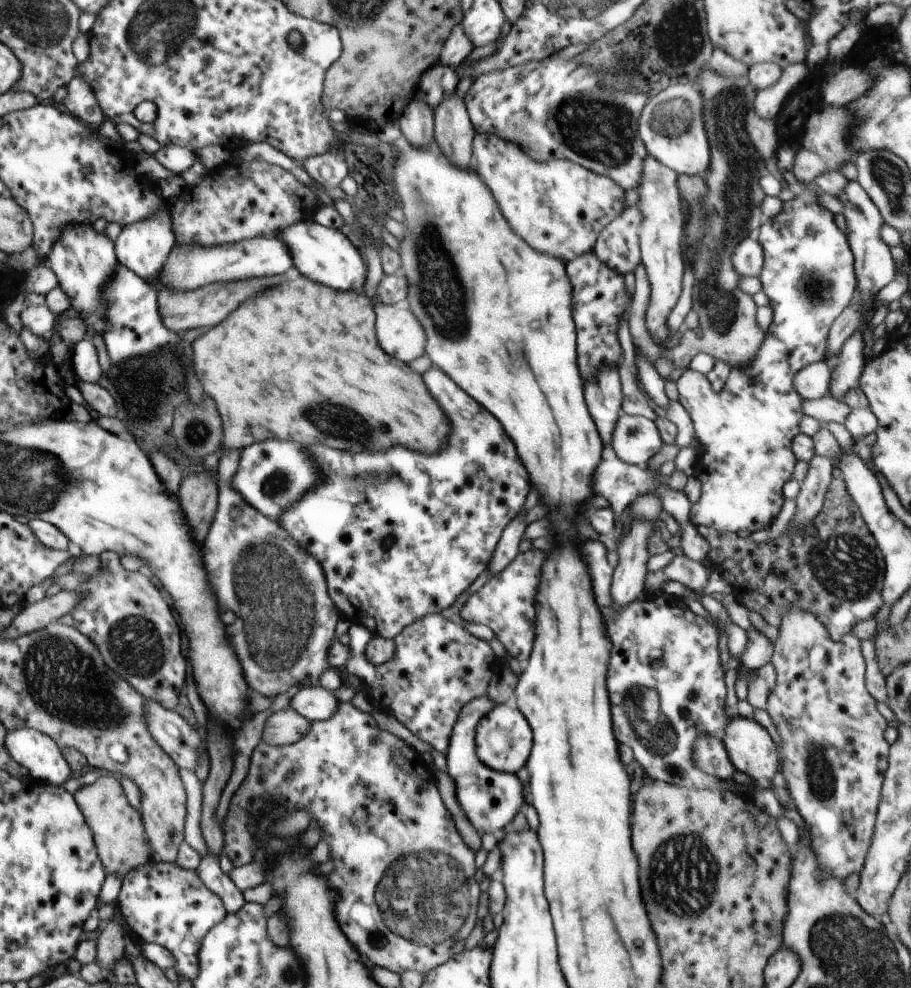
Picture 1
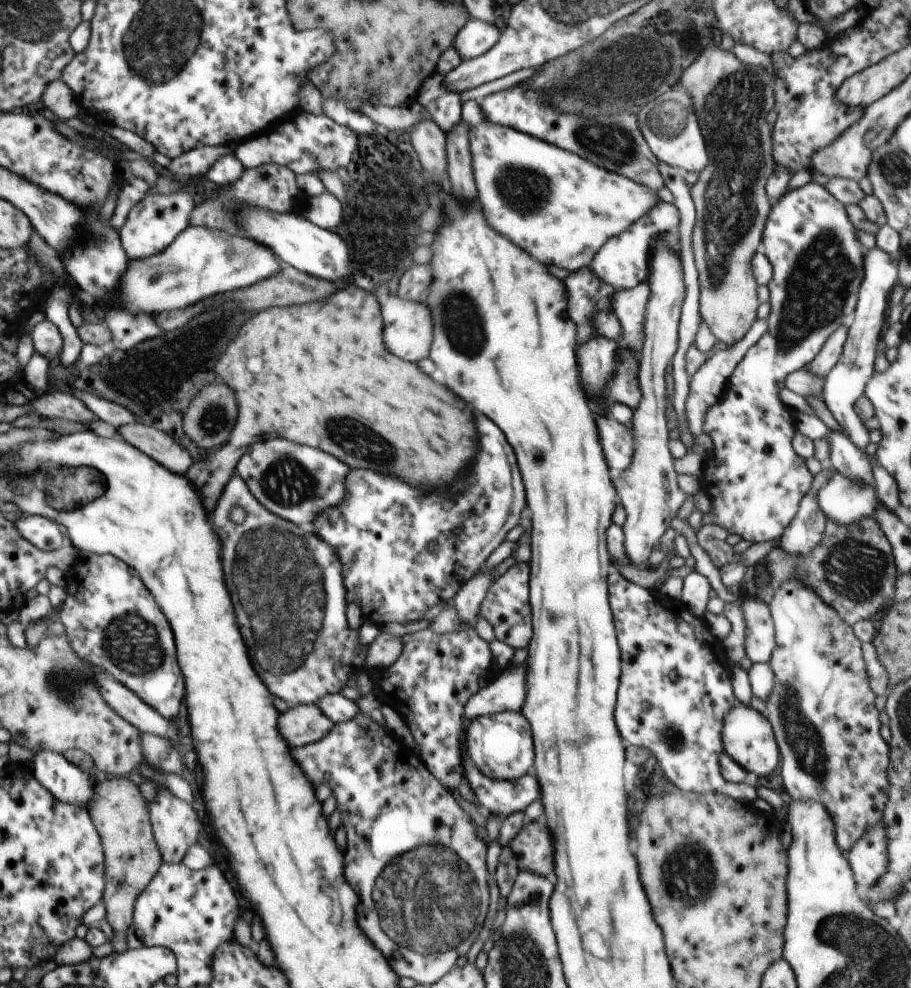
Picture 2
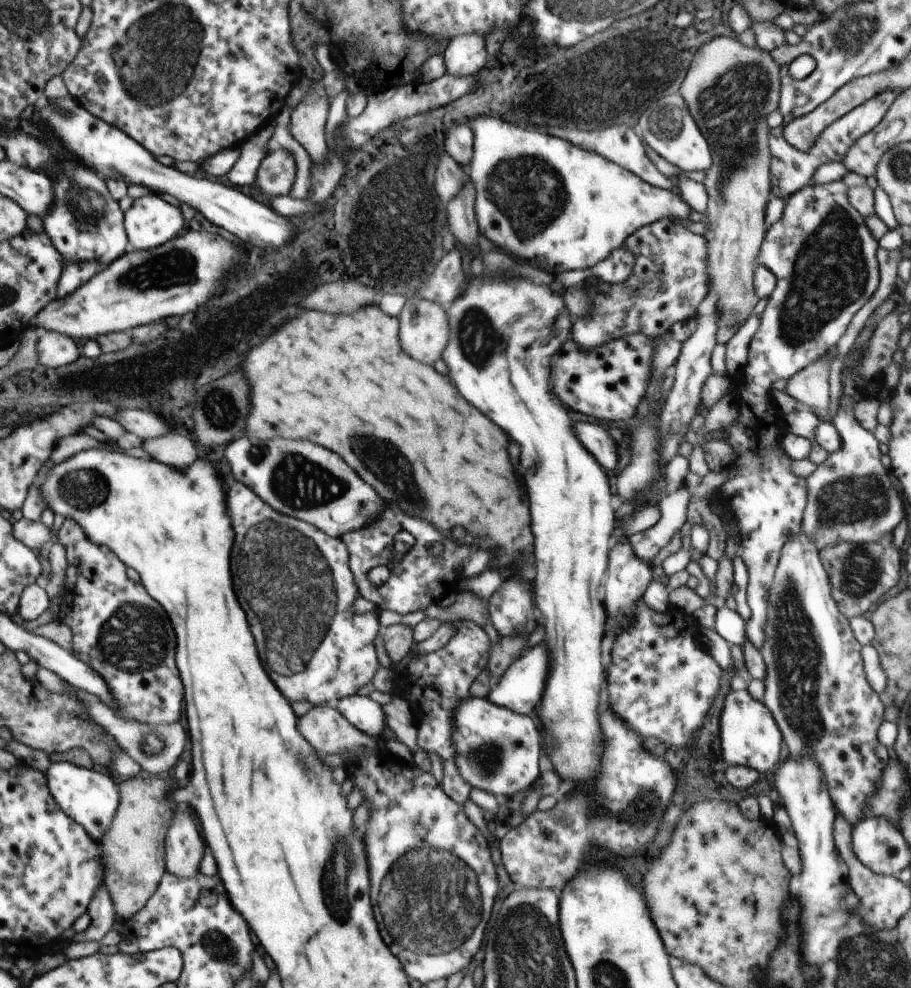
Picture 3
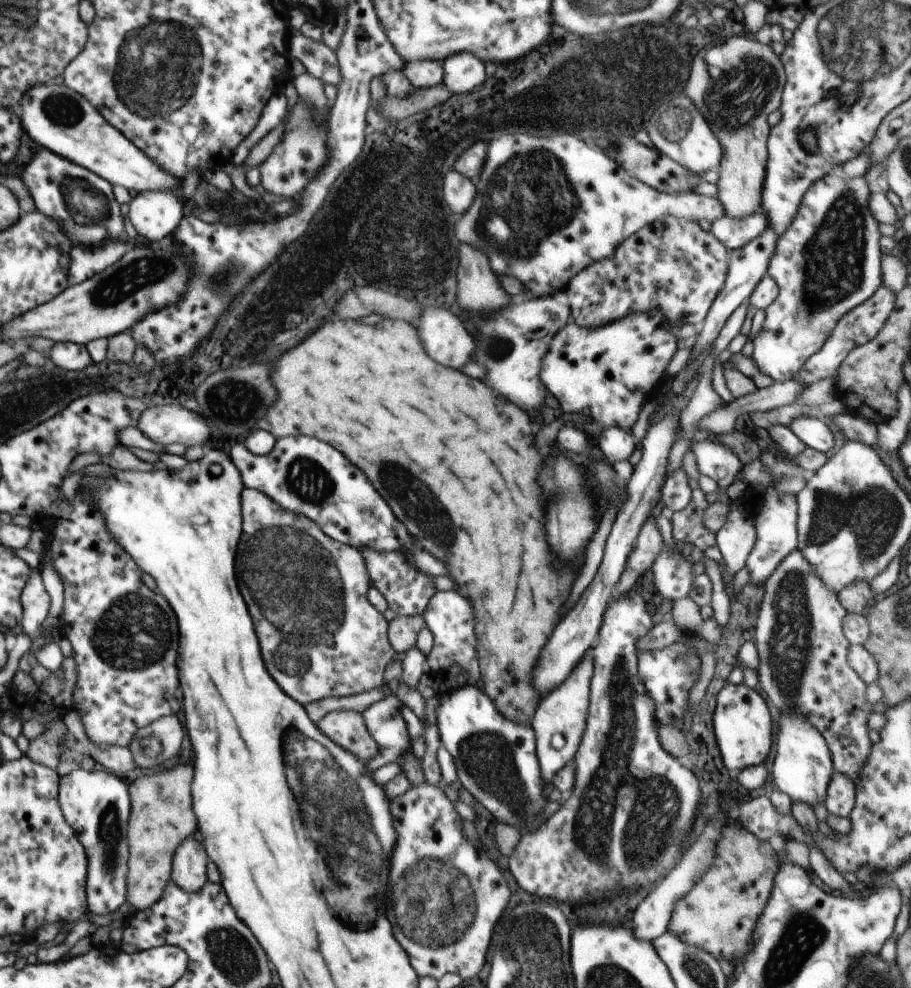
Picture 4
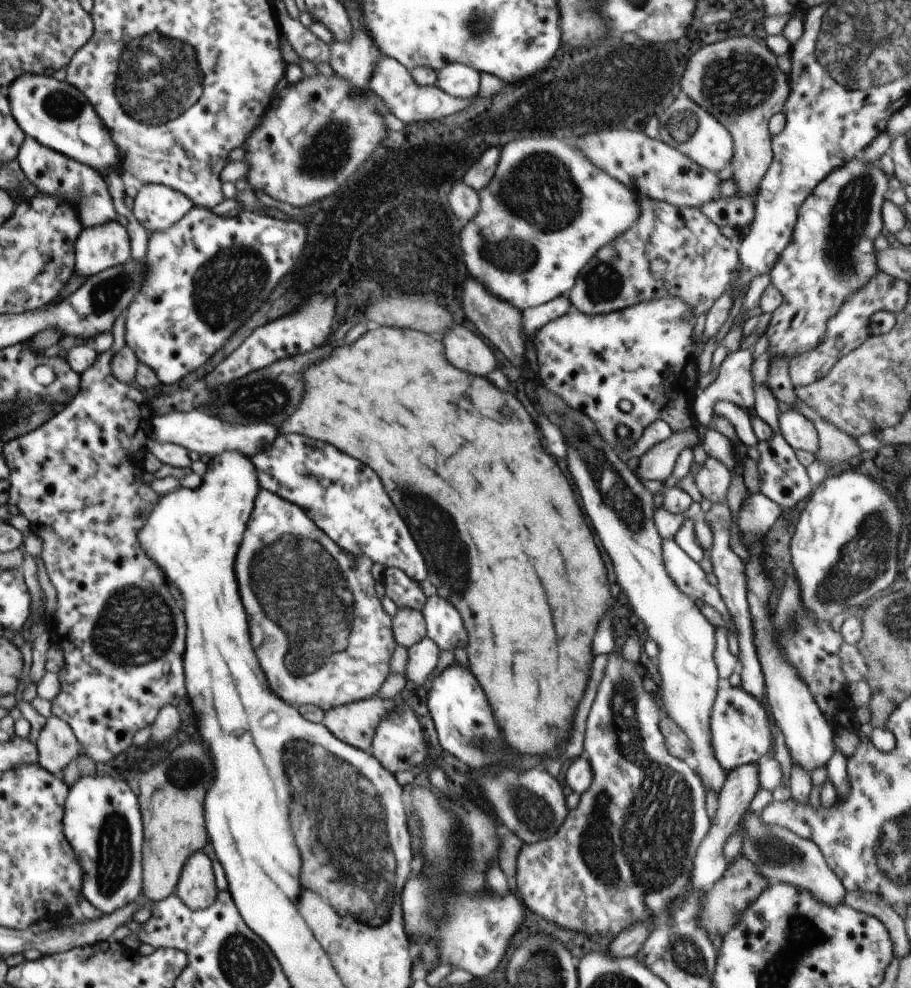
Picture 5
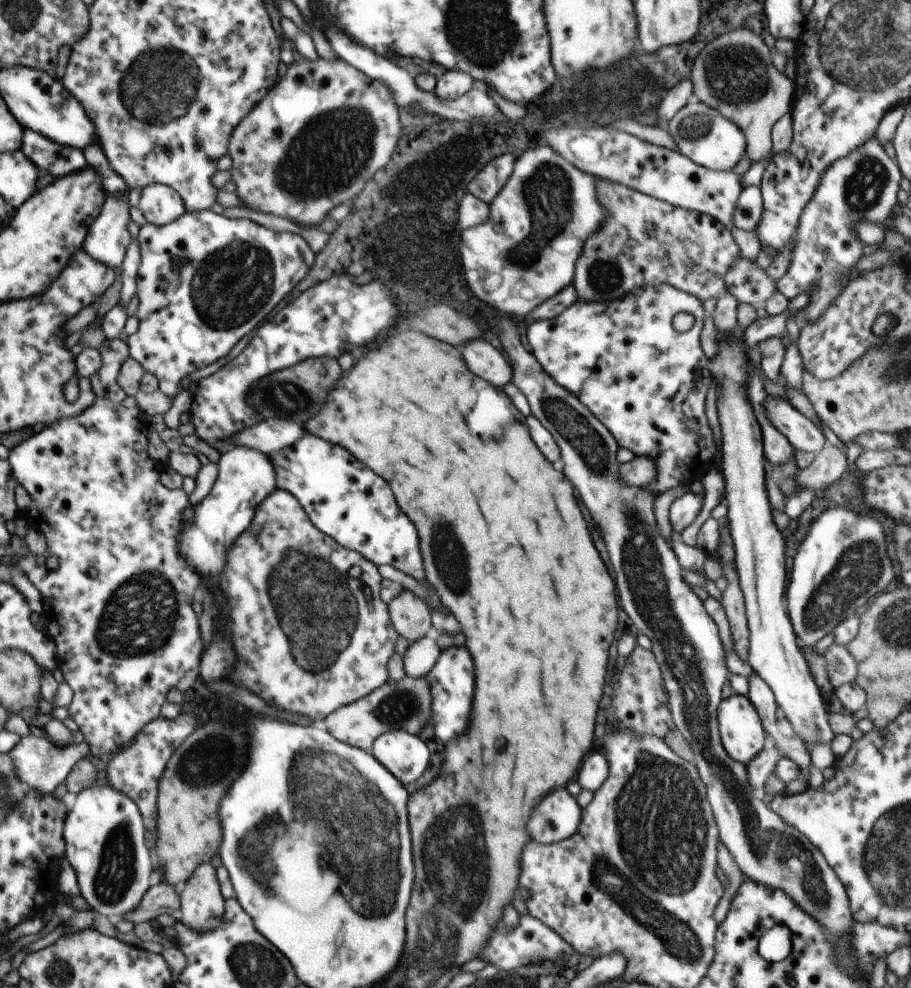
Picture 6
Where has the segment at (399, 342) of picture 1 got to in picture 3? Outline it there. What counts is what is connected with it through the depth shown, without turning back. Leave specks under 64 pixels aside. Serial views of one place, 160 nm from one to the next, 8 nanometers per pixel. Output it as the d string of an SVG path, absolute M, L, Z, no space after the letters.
M408 298L408 302L401 310L400 342L402 342L404 352L426 364L438 362L449 342L450 327L447 310L430 300L422 300L422 298Z

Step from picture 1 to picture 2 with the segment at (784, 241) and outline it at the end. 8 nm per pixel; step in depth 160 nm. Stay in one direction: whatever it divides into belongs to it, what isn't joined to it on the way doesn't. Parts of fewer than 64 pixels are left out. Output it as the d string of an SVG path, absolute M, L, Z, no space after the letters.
M808 183L804 186L788 191L776 204L773 205L768 215L761 240L764 246L764 254L768 257L771 267L773 268L772 280L767 284L770 291L770 314L767 318L767 331L762 338L746 352L744 358L738 363L738 366L732 372L729 378L728 389L718 403L716 403L706 413L705 423L703 424L704 432L708 433L713 440L714 466L704 466L704 477L700 479L702 490L707 494L708 500L711 500L714 512L703 516L703 524L718 526L728 532L728 534L738 534L744 540L758 543L776 543L780 542L786 527L798 512L800 501L806 496L806 493L812 488L813 474L808 470L805 459L803 459L795 450L792 444L793 436L797 433L795 427L794 413L780 400L780 391L785 387L784 381L786 376L798 369L804 369L808 366L815 356L821 351L828 337L842 325L842 320L852 314L857 307L859 290L862 284L864 274L864 255L867 251L856 237L856 228L852 225L845 206L833 194L828 192L825 186L818 183Z

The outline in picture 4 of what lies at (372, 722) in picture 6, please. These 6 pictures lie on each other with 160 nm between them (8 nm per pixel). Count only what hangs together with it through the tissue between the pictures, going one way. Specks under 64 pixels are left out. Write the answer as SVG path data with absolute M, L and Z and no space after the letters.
M338 710L325 714L319 729L345 751L365 763L379 756L379 746L369 733L364 717L355 710Z

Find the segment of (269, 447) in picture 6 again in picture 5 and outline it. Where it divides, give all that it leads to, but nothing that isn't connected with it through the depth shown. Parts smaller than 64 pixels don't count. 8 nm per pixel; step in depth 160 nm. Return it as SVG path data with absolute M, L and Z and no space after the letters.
M196 406L190 412L171 412L162 416L155 416L150 420L148 436L159 443L176 443L189 451L218 456L226 451L238 451L247 457L253 457L271 445L280 434L279 426L270 423L230 424L204 412Z

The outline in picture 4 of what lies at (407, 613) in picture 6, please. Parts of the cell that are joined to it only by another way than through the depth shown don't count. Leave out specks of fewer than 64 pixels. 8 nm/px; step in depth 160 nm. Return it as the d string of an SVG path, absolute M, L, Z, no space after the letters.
M396 615L389 622L388 638L396 653L408 652L415 646L418 633L425 625L424 615Z

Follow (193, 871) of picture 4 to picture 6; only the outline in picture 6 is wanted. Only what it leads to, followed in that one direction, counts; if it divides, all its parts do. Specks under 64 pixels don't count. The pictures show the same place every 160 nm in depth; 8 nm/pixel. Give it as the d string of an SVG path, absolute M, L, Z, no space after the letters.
M216 863L198 865L179 894L181 907L177 913L178 920L199 933L216 929L224 916L225 898L215 866Z

